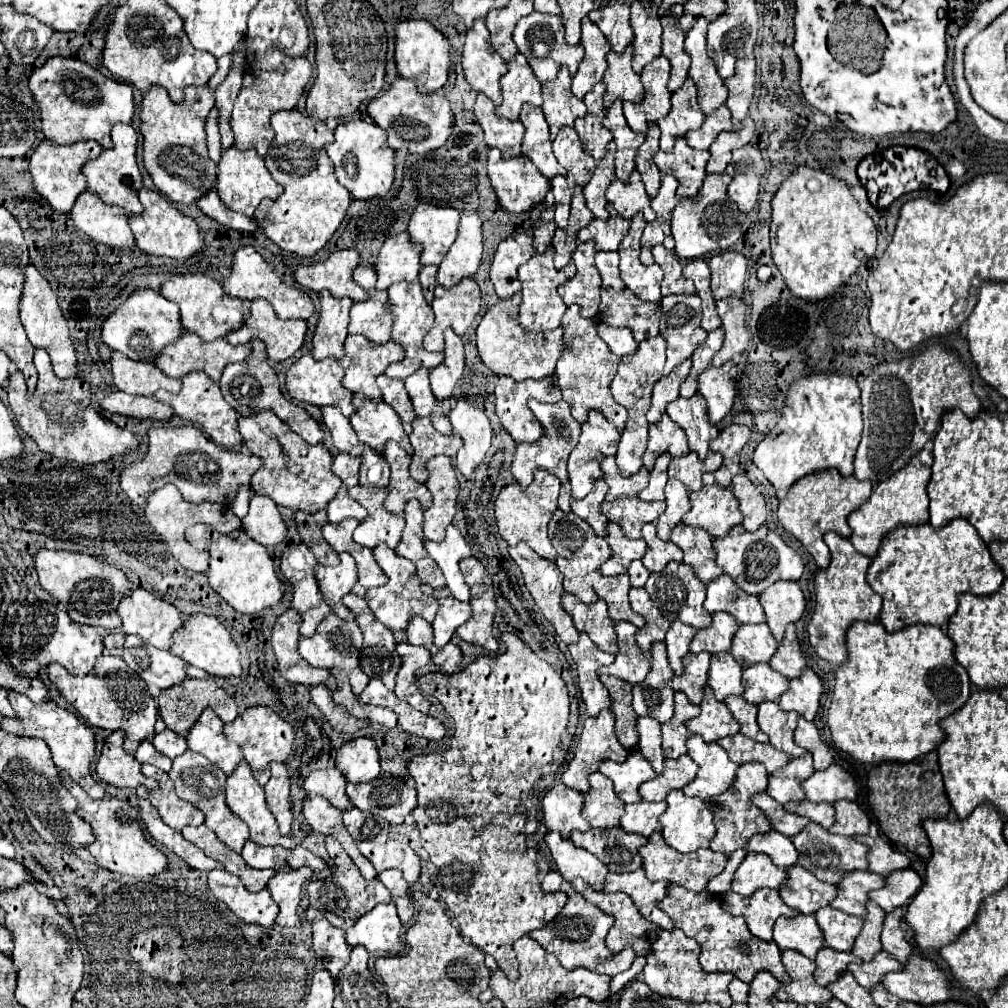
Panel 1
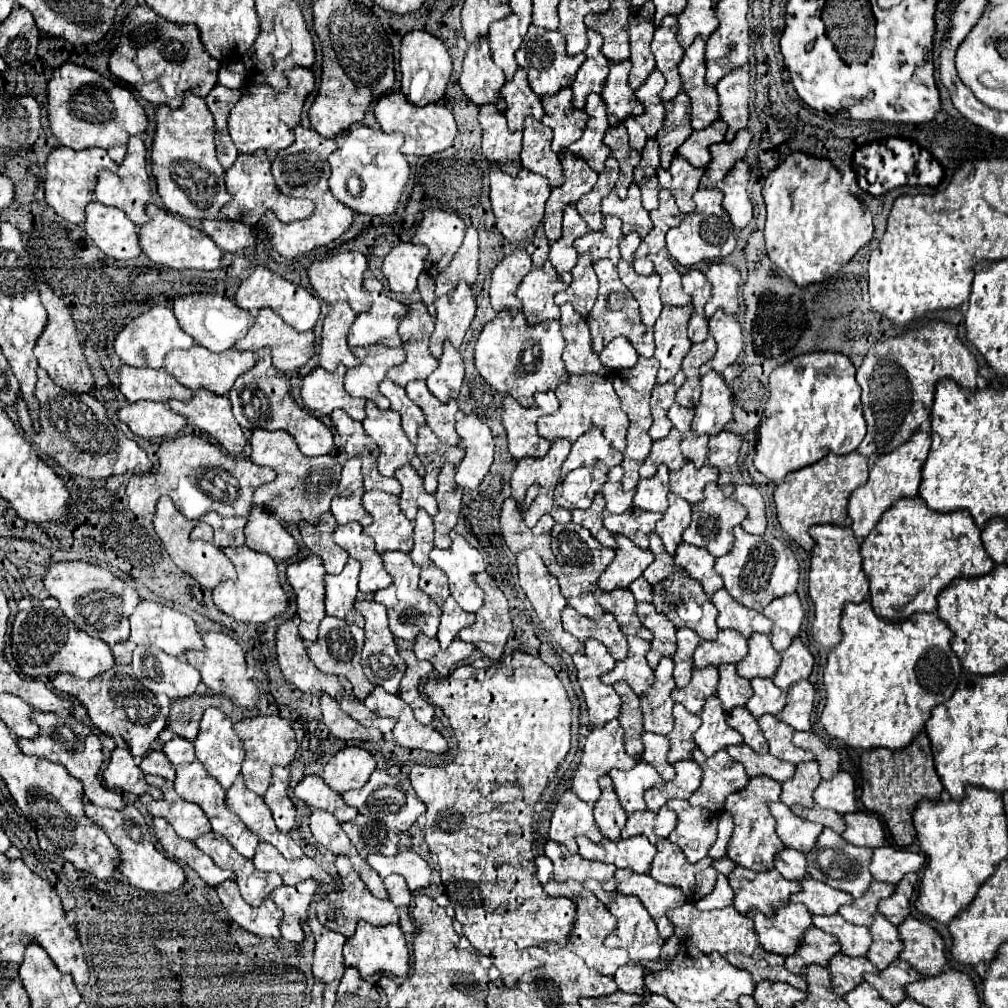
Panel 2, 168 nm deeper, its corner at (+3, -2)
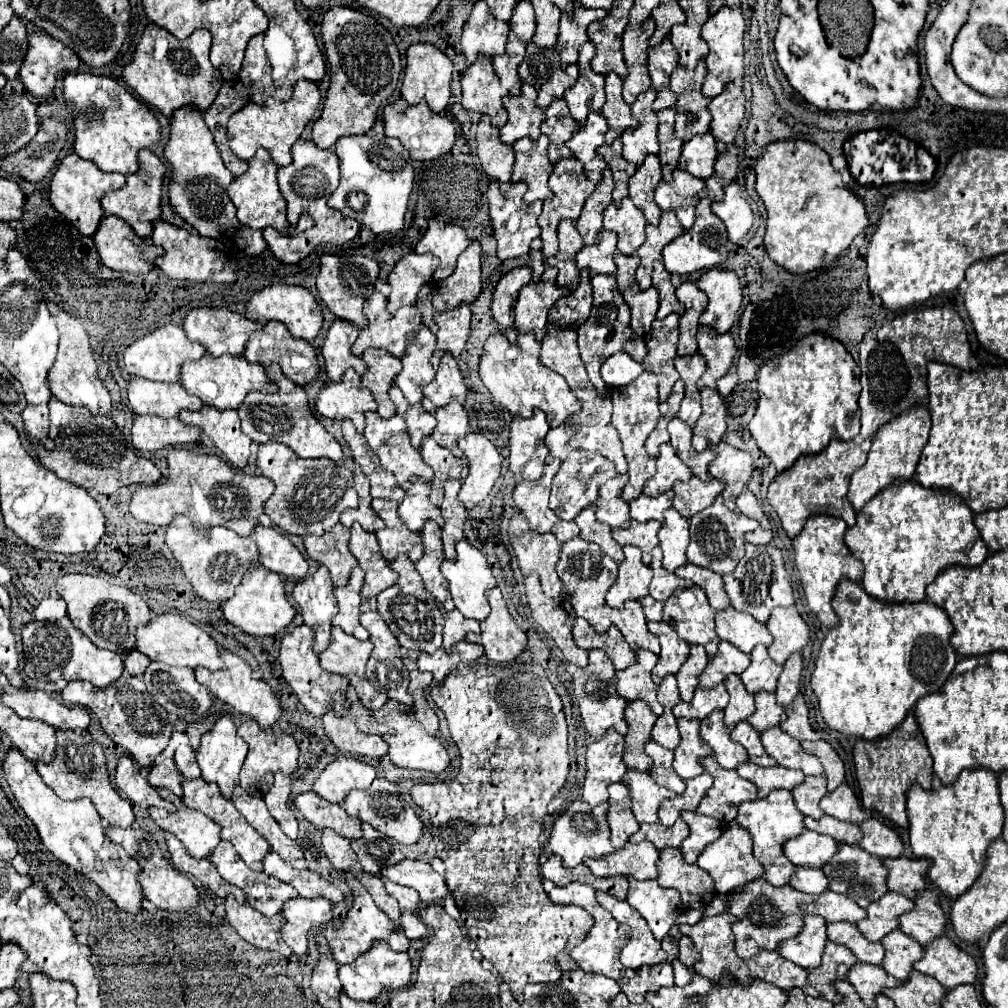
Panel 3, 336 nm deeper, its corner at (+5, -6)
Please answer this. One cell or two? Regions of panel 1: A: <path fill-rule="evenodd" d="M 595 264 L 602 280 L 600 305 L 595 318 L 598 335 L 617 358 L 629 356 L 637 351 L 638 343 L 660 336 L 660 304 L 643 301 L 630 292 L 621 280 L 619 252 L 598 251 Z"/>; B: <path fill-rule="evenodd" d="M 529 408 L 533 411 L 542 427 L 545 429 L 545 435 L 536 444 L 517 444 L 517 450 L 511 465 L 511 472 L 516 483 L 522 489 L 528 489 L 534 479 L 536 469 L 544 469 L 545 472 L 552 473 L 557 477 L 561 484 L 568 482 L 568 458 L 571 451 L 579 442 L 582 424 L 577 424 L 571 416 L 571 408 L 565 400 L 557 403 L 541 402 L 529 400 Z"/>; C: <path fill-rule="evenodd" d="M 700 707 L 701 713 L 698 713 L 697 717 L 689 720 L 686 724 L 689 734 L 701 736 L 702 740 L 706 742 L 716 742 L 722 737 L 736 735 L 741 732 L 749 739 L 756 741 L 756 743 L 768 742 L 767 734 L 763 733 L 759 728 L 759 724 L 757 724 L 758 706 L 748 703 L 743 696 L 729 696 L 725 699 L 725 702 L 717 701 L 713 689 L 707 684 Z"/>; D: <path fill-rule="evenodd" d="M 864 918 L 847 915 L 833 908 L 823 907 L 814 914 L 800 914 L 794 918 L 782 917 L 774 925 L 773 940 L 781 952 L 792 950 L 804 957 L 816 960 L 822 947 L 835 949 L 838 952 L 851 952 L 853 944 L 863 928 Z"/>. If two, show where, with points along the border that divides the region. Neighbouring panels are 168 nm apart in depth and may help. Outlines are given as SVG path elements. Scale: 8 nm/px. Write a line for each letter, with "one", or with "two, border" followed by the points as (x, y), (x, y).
A: two, border (596, 321), (600, 321), (609, 327), (626, 327), (638, 342)
B: one
C: two, border (724, 702), (730, 714), (737, 721), (740, 731)
D: two, border (814, 914), (814, 919), (822, 930), (826, 945)

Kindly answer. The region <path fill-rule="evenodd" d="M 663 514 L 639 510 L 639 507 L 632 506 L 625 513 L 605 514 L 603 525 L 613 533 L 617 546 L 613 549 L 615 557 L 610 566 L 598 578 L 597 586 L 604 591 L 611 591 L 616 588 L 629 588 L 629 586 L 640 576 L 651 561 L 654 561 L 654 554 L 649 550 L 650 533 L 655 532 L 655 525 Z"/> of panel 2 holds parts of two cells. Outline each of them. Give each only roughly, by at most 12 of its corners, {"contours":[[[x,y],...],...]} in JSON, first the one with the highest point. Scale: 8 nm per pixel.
{"contours":[[[632,506],[605,514],[603,525],[649,550],[650,533],[663,514]],[[626,535],[617,546],[610,566],[598,578],[604,591],[629,588],[651,561]]]}

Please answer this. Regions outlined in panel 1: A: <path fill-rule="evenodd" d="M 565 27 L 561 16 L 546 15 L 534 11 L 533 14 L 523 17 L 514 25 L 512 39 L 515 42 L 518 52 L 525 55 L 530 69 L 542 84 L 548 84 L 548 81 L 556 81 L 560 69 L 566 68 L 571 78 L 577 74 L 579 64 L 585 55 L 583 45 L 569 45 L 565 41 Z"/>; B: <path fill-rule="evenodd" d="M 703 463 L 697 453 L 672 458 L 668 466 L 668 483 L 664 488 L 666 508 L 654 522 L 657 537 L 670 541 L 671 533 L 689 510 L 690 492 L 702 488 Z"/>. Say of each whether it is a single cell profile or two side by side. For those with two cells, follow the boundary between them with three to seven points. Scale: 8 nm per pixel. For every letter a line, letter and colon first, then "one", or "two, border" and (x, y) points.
A: one
B: two, border (668, 478), (676, 478), (689, 492)

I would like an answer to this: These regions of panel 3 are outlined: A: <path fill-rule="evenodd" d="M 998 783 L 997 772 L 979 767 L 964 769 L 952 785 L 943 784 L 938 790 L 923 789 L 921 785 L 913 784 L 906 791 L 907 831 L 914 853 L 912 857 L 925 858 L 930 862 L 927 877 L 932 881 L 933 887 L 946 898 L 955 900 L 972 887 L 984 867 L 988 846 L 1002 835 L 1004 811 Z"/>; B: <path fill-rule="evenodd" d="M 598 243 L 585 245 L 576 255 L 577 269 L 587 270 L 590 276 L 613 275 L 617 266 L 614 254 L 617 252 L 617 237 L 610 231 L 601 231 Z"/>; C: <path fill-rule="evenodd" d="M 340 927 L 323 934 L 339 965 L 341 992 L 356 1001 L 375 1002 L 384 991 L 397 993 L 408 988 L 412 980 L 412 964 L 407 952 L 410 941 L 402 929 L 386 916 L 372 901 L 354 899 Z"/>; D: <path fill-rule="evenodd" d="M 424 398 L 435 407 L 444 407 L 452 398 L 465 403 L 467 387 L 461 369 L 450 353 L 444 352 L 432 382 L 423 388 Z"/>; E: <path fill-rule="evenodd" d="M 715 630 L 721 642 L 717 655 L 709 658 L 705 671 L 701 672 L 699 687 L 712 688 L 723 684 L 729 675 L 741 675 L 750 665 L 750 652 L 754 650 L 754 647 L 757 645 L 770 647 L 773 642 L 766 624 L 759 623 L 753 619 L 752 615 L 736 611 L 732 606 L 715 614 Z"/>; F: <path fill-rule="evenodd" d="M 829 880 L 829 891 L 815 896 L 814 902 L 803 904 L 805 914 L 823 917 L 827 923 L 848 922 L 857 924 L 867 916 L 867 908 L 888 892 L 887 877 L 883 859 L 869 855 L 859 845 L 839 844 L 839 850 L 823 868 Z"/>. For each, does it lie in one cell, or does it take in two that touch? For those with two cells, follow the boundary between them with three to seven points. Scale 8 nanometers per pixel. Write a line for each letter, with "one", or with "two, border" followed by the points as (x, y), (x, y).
A: one
B: one
C: two, border (406, 953), (393, 950), (380, 939), (352, 962), (339, 966)
D: one
E: two, border (721, 641), (731, 642), (749, 656)
F: two, border (829, 890), (846, 894), (866, 909)

